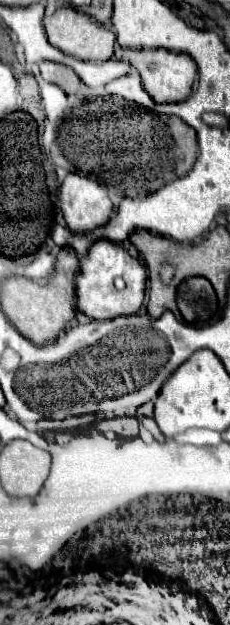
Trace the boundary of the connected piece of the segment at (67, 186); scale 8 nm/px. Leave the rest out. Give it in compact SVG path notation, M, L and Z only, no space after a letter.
M69 173L59 187L59 207L73 233L91 233L103 227L113 215L107 191L93 179Z

